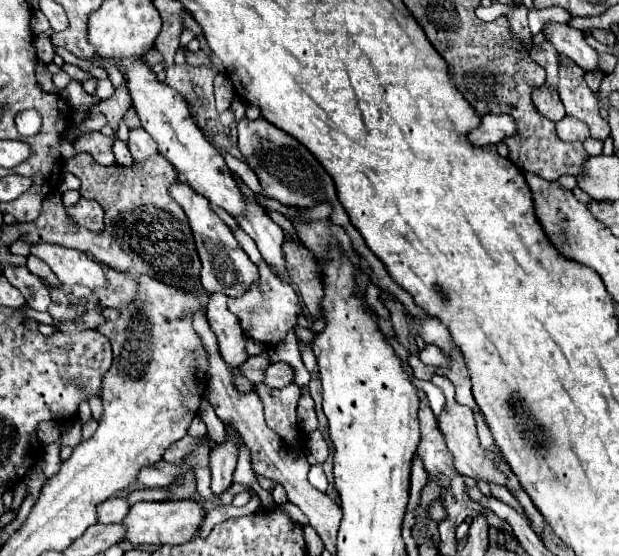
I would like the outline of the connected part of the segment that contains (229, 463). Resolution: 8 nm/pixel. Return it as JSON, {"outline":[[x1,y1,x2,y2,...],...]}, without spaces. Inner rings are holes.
{"outline":[[226,430,228,442,224,446,214,446,210,452,210,470,212,470,212,492,222,496,230,484,238,458,238,440,234,438,234,430]]}

